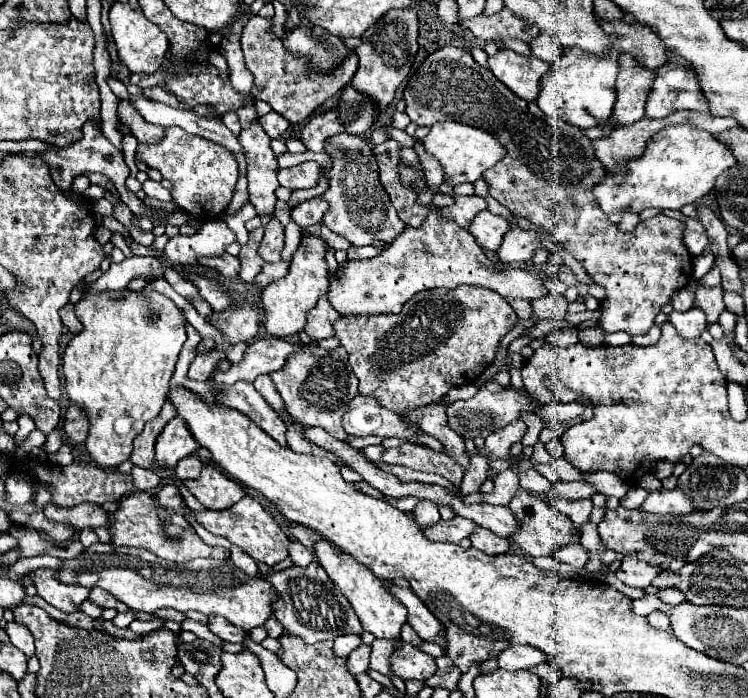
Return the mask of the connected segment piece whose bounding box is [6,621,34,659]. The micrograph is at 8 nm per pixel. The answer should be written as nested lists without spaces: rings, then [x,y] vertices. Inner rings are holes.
[[[12,621],[12,623],[6,625],[6,633],[8,633],[8,637],[12,639],[12,643],[14,643],[28,659],[34,655],[34,637],[32,637],[32,633],[30,633],[24,625]]]

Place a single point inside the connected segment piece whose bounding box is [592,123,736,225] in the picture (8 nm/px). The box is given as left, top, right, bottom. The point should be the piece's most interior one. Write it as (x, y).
(679, 166)

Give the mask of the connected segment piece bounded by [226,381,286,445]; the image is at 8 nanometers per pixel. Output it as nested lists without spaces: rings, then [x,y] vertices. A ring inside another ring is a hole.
[[[238,383],[226,389],[226,407],[238,409],[248,415],[262,431],[266,431],[274,441],[286,445],[286,425],[274,413],[274,409],[266,403],[266,399],[254,389],[252,383]]]

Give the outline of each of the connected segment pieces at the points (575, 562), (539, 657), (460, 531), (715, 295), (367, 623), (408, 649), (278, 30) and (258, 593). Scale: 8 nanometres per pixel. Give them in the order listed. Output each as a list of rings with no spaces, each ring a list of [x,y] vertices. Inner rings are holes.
[[[572,543],[572,545],[560,545],[554,553],[552,559],[556,563],[568,563],[576,569],[582,569],[588,561],[588,551],[580,545],[580,543]]]
[[[512,645],[510,649],[502,651],[498,655],[498,667],[506,671],[518,671],[518,669],[530,669],[544,661],[544,653],[538,653],[538,649],[530,649],[524,645]]]
[[[454,517],[452,521],[438,521],[432,527],[420,529],[428,541],[440,541],[440,543],[460,543],[468,533],[472,533],[474,523],[466,521],[462,517]]]
[[[698,283],[696,293],[694,293],[694,305],[706,313],[708,323],[716,323],[720,313],[726,309],[724,291],[720,287],[706,287],[706,285]]]
[[[326,539],[318,543],[316,557],[318,557],[320,565],[326,569],[326,573],[330,575],[330,579],[342,589],[342,593],[346,595],[346,599],[354,607],[356,615],[362,621],[364,631],[372,633],[376,639],[396,639],[396,641],[402,639],[400,631],[402,631],[402,625],[406,623],[406,609],[388,595],[388,589],[384,587],[382,579],[374,577],[370,573],[370,569],[366,569],[354,557],[348,557],[348,553],[336,553],[334,545]]]
[[[404,643],[402,649],[396,649],[392,655],[392,669],[394,673],[398,673],[402,679],[428,679],[436,673],[436,661],[434,657],[426,655],[424,651],[420,651],[414,645]]]
[[[273,1],[274,7],[273,26],[272,31],[279,38],[282,39],[284,36],[284,24],[286,21],[286,11],[284,6],[279,1]]]
[[[96,543],[76,559],[64,561],[64,569],[58,571],[58,577],[60,581],[88,589],[100,587],[136,611],[152,613],[162,607],[174,607],[182,613],[194,609],[204,615],[222,615],[246,633],[242,645],[248,645],[248,633],[254,627],[264,625],[272,613],[270,597],[274,597],[274,593],[270,593],[270,585],[266,585],[262,577],[244,575],[232,561],[198,559],[188,563],[172,563],[146,549]]]

